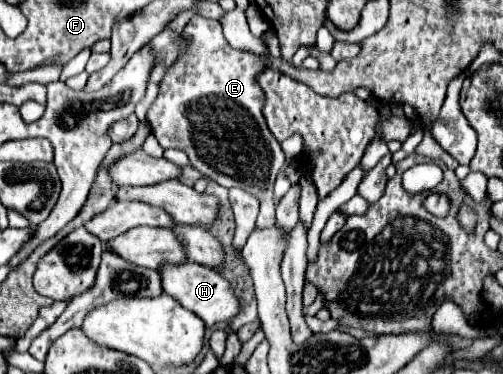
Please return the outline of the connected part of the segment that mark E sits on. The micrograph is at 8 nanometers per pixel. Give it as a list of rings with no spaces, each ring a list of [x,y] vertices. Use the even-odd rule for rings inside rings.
[[[207,18],[190,20],[183,32],[187,38],[191,38],[191,46],[185,54],[181,54],[177,64],[165,74],[165,78],[159,86],[161,92],[147,114],[151,132],[163,148],[183,150],[189,156],[191,166],[203,178],[213,180],[225,188],[237,186],[237,188],[253,194],[261,204],[257,228],[267,228],[271,224],[275,224],[273,184],[275,184],[277,174],[285,166],[285,154],[281,150],[281,144],[275,140],[275,136],[271,136],[271,130],[267,128],[267,122],[263,116],[265,92],[261,90],[257,76],[267,68],[267,64],[265,64],[265,60],[261,60],[259,56],[255,56],[251,52],[231,48],[227,44],[227,40],[223,38],[222,27],[217,20]]]

